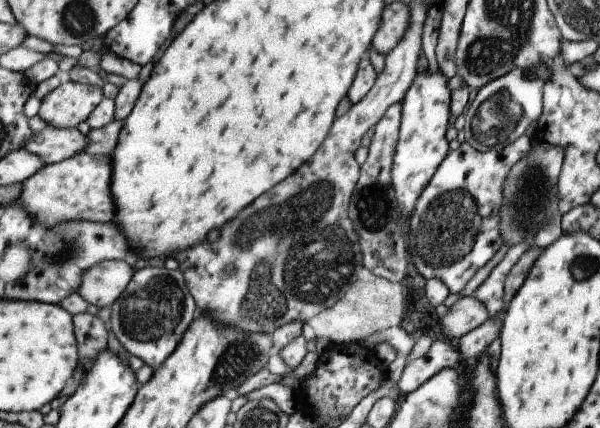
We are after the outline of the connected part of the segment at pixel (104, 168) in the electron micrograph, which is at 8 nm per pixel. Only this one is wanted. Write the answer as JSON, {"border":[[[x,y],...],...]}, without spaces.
{"border":[[[79,152],[57,163],[43,165],[33,176],[21,183],[21,193],[16,199],[41,226],[55,226],[59,222],[83,220],[90,222],[110,222],[115,218],[113,198],[111,198],[111,156],[91,155]]]}

